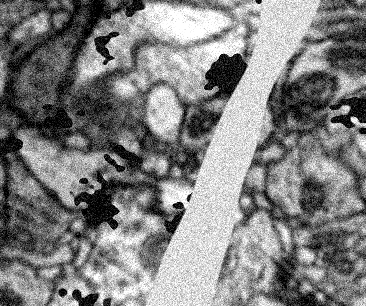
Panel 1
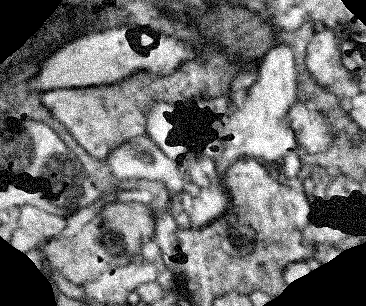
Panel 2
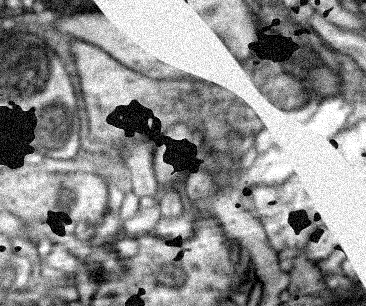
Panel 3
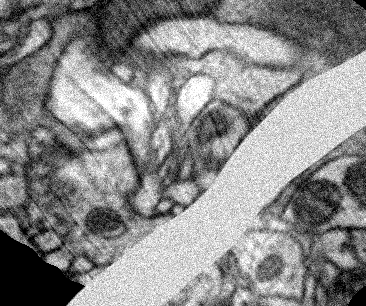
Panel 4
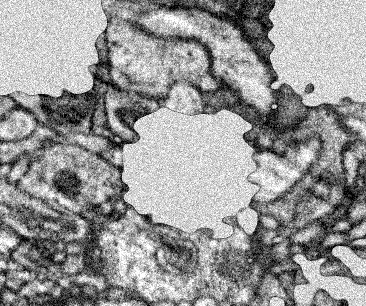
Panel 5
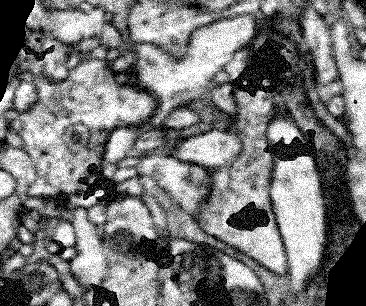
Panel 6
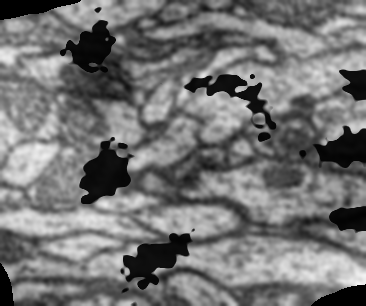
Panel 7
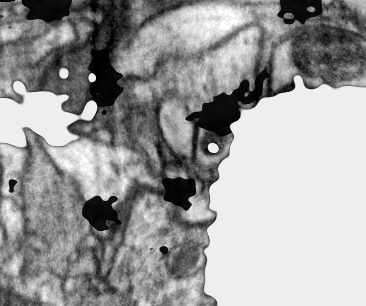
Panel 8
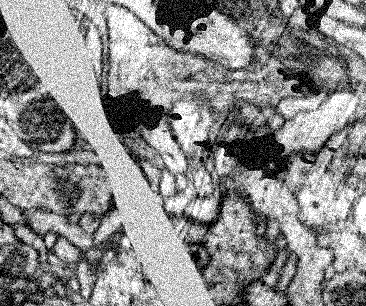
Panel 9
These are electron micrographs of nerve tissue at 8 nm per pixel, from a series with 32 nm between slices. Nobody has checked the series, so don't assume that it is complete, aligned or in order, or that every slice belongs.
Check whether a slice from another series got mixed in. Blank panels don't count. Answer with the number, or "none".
7

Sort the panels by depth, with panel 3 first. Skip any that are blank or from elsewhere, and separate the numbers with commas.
3, 9, 6, 2, 8, 1, 4, 5

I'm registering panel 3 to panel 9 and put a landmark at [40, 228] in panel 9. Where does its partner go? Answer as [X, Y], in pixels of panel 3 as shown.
[35, 238]

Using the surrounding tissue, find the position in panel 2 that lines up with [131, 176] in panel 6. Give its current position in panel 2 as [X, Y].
[168, 201]

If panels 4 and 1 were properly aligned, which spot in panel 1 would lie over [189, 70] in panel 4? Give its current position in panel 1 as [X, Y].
[137, 88]

